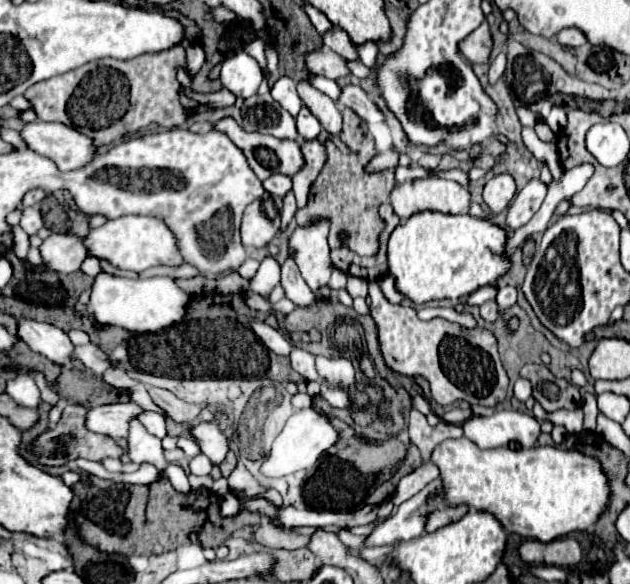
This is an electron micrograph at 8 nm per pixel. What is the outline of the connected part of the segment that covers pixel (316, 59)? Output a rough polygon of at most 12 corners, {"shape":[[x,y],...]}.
{"shape":[[328,47],[304,55],[310,73],[338,79],[350,73]]}

